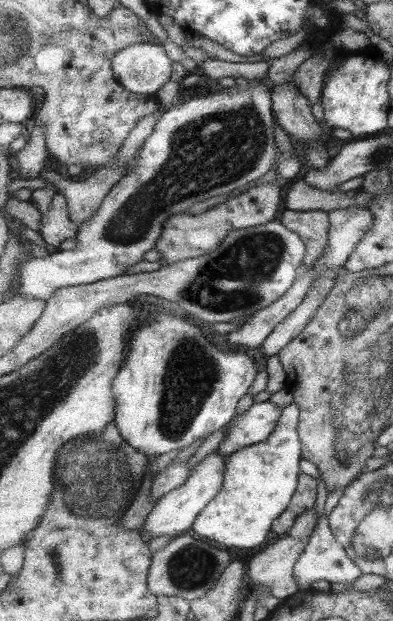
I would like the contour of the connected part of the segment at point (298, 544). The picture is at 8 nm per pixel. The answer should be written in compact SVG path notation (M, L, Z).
M288 534L265 551L258 552L248 566L248 584L251 591L264 584L281 600L294 596L299 585L295 569L309 542Z

